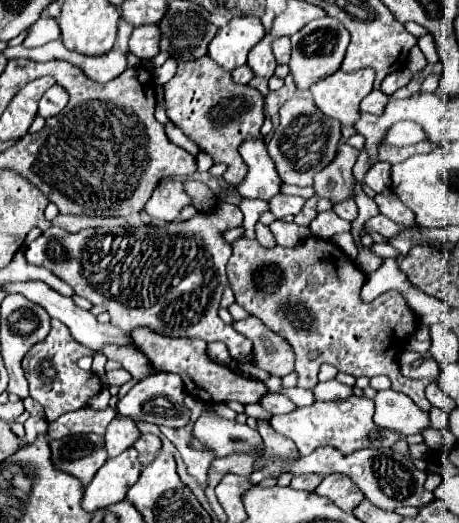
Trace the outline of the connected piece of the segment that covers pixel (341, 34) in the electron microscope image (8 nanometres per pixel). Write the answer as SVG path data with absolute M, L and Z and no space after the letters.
M331 16L311 20L299 32L295 32L291 36L291 60L289 60L289 70L295 78L295 86L299 90L307 90L311 84L331 76L333 72L337 72L341 62L343 62L347 44L349 44L347 28L341 26L339 20L335 20Z

